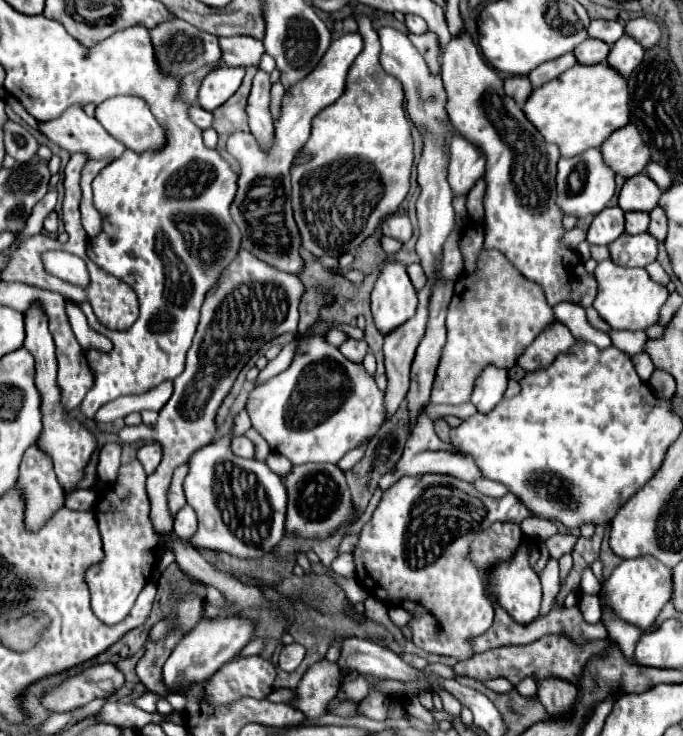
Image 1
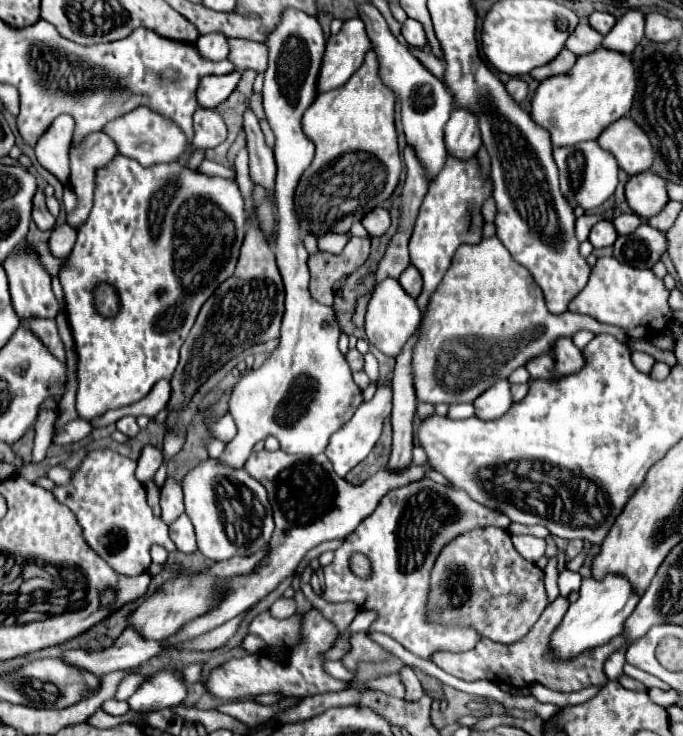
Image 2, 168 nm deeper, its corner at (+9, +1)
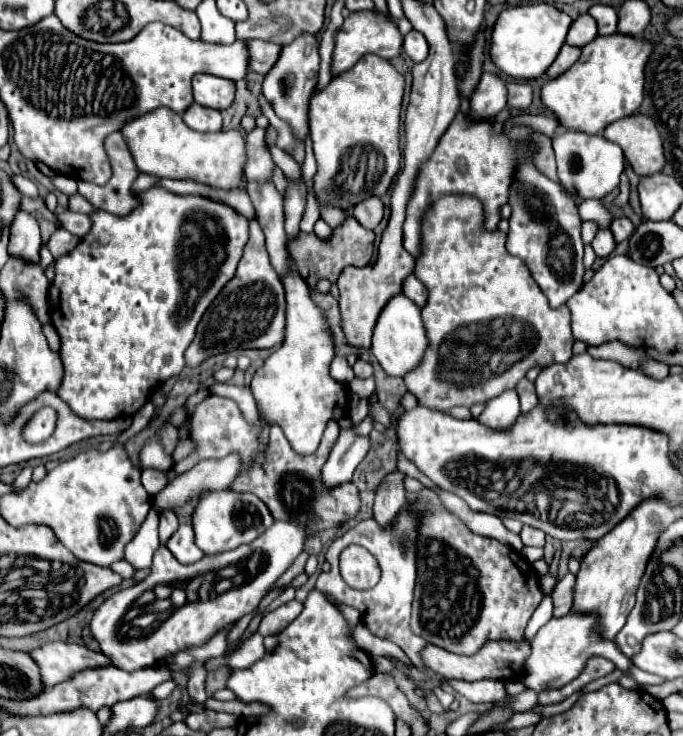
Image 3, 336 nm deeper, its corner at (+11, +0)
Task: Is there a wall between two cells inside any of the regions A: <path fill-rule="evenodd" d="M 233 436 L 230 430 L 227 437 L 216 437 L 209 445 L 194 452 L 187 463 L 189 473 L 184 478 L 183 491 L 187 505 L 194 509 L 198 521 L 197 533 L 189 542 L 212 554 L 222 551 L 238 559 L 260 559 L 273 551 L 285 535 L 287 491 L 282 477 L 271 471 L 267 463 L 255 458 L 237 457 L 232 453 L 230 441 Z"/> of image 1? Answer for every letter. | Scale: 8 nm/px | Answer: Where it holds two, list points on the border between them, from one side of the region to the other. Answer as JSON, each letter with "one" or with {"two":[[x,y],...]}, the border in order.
{"A":"one"}

